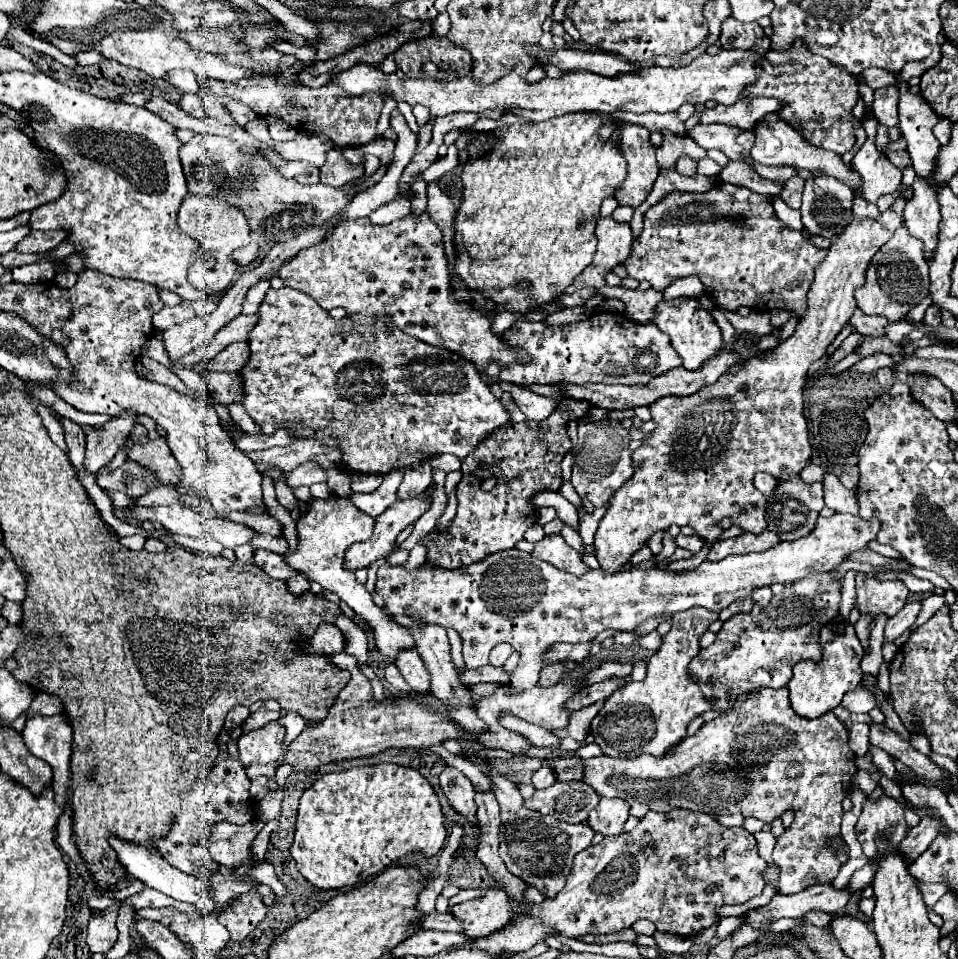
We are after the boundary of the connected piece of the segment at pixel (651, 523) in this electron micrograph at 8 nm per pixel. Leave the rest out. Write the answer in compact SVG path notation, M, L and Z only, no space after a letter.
M884 211L880 219L852 219L852 223L832 241L826 259L816 267L816 279L808 291L808 309L800 317L792 337L782 341L776 349L750 357L738 371L726 371L714 385L702 387L694 395L676 397L668 395L650 405L652 421L656 429L650 437L642 439L642 447L632 453L634 475L620 487L610 499L610 507L600 521L594 537L596 557L602 571L616 573L646 541L670 525L692 527L706 543L716 543L724 529L720 521L730 517L742 531L762 533L766 529L766 497L754 487L754 475L764 471L778 481L798 475L810 459L812 447L808 437L808 425L804 417L802 389L806 383L808 367L826 355L828 345L838 337L840 329L848 323L856 309L856 289L864 287L866 269L876 251L890 239L890 235L902 225L902 217L894 211Z

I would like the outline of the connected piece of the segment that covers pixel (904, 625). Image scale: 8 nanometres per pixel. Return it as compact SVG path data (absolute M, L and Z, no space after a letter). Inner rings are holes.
M908 601L902 611L898 611L894 617L890 617L886 629L884 629L884 641L894 641L896 637L900 637L918 617L922 609L922 603L920 601Z

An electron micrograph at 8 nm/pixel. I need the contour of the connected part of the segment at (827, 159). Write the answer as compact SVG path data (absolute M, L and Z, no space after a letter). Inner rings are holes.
M776 113L766 115L764 119L760 119L754 133L756 133L756 147L752 147L752 159L756 163L760 163L760 165L788 165L788 167L794 167L794 169L822 171L824 175L836 177L838 181L848 185L852 191L862 189L862 177L860 177L858 171L854 171L848 163L844 163L836 153L820 149L820 147L808 143L792 125L788 125Z

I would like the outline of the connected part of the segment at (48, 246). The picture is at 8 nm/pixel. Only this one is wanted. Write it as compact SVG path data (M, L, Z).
M56 229L56 231L32 231L28 237L24 237L16 249L22 253L48 253L54 247L58 247L62 241L68 239L66 229Z

